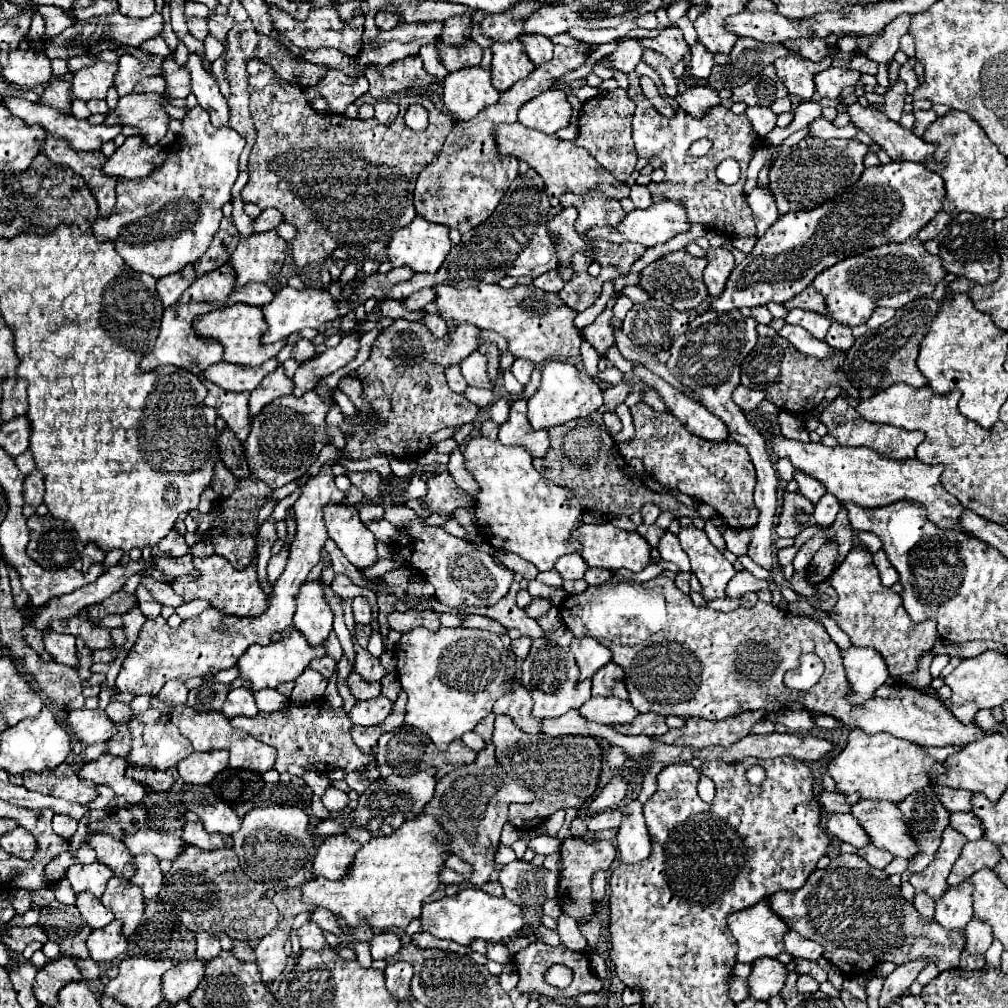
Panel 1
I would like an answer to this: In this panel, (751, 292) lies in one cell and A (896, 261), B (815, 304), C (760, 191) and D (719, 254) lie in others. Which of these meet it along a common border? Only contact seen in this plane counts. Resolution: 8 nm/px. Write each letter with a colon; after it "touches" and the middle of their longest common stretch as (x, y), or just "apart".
A: touches (861, 253)
B: touches (796, 295)
C: touches (769, 227)
D: touches (725, 283)

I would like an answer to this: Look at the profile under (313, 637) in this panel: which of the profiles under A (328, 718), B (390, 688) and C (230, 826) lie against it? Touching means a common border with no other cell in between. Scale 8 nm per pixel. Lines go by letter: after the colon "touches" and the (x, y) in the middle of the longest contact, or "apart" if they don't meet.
A: apart
B: apart
C: apart

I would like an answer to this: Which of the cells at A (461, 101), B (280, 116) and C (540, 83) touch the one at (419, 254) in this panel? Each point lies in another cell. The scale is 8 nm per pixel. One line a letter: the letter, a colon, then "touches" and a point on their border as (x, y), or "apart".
A: apart
B: touches (396, 232)
C: touches (432, 222)

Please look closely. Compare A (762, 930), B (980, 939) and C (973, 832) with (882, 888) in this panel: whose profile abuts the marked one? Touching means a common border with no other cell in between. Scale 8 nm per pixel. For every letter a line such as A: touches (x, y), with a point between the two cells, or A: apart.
A: touches (777, 915)
B: touches (964, 939)
C: apart

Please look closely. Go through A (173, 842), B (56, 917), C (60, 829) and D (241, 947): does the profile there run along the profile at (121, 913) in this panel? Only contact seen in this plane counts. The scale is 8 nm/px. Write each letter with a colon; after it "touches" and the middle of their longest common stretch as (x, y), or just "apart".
A: apart
B: apart
C: apart
D: apart

